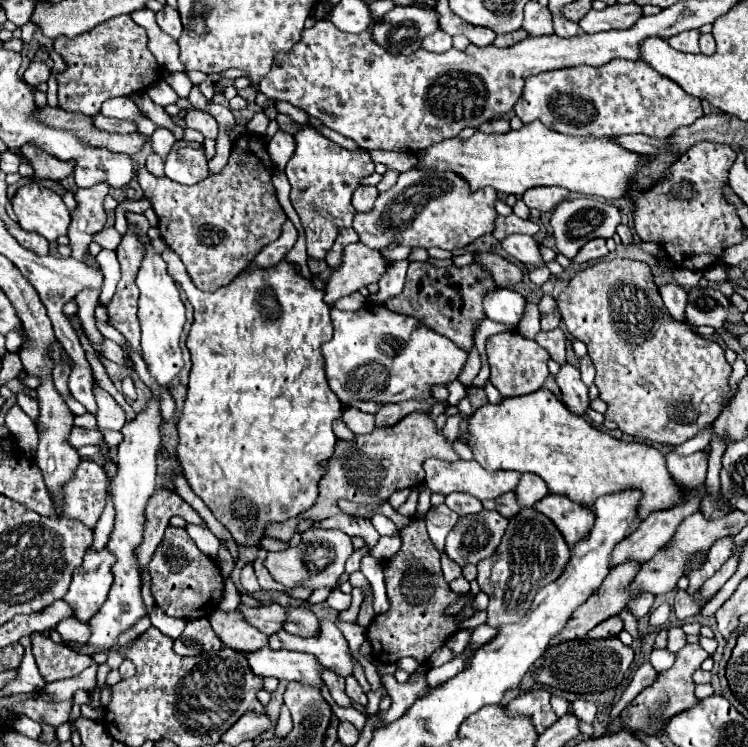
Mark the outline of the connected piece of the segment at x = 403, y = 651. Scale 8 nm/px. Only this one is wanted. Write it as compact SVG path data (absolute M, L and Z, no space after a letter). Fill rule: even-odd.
M414 518L414 522L400 532L400 536L400 552L384 564L390 610L374 618L366 636L372 642L374 660L382 664L396 664L404 656L414 658L418 664L428 664L432 652L446 644L446 640L460 628L460 622L476 614L472 608L474 598L470 598L458 614L446 614L446 608L464 598L464 594L452 592L450 584L444 580L440 556L428 538L424 518Z

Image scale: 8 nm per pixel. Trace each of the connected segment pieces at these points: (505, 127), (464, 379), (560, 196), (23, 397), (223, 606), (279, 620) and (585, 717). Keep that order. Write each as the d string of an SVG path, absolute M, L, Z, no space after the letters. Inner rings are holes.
M498 118L498 120L492 120L492 122L478 126L478 130L484 134L506 134L506 132L510 132L510 124L508 124L508 120Z
M474 348L470 352L470 356L468 356L468 360L466 360L466 364L464 364L458 380L468 388L468 386L472 386L472 380L478 376L478 372L480 372L480 356L478 356L478 350Z
M530 188L522 196L528 208L536 208L540 212L552 212L566 198L570 198L566 188Z
M18 392L18 394L16 394L16 400L18 400L18 406L20 406L32 420L36 420L36 416L38 416L38 400L32 398L32 396L28 396L28 394L24 394L24 392Z
M224 578L226 580L226 590L224 590L224 596L222 596L222 602L220 602L220 610L236 610L236 606L240 604L240 592L236 590L232 578Z
M246 604L238 606L238 612L244 616L244 620L252 626L256 626L260 632L264 634L276 634L284 620L286 620L286 612L280 604L272 604L272 606L258 606L258 608L250 608Z
M574 700L572 704L576 716L582 720L582 722L588 722L592 724L594 722L594 716L596 716L596 706L592 702L586 702L586 700Z

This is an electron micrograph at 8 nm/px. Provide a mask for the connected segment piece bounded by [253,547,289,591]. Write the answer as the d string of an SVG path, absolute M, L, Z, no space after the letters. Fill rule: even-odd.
M263 547L258 548L257 551L258 551L258 555L257 555L257 559L253 563L253 567L258 582L260 584L260 587L263 590L276 590L276 591L288 590L289 588L284 587L280 583L274 581L270 576L268 570L263 565L268 551L265 550Z

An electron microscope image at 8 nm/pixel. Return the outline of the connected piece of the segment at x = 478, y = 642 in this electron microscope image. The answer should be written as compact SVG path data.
M482 624L482 626L478 626L478 628L474 630L472 640L470 640L470 646L472 646L472 648L480 648L482 644L490 642L494 636L496 636L496 628L488 628L488 624Z

